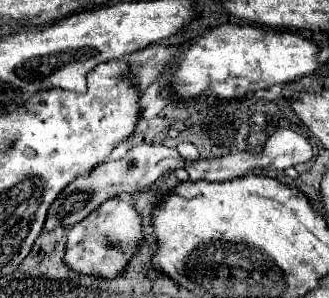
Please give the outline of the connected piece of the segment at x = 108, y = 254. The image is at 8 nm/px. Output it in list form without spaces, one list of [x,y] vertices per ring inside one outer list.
[[[111,198],[105,204],[101,204],[95,212],[91,212],[85,220],[71,226],[67,234],[63,262],[75,274],[111,280],[127,270],[129,260],[137,254],[141,242],[143,232],[141,232],[141,216],[137,214],[137,210],[125,200]]]

